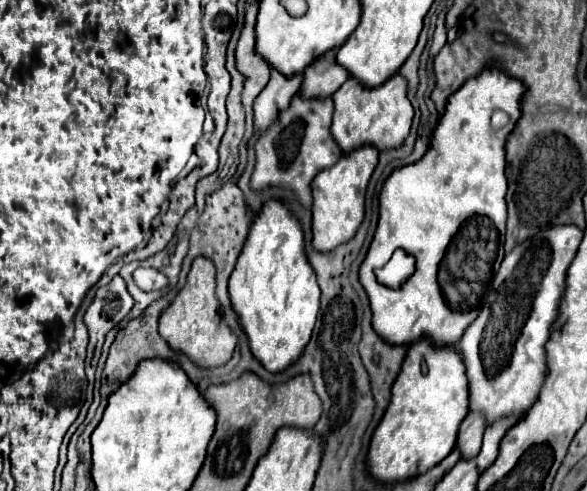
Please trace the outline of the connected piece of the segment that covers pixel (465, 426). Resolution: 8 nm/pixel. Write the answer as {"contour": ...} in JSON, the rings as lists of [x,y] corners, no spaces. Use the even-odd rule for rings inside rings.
{"contour":[[[473,411],[463,419],[459,427],[459,437],[457,437],[457,449],[461,449],[463,459],[475,457],[479,453],[485,427],[487,427],[485,415],[479,411]]]}

